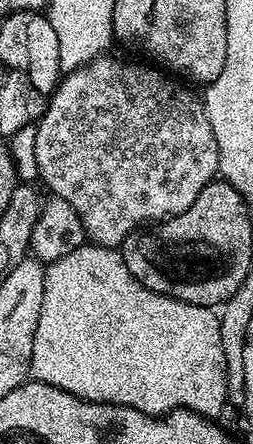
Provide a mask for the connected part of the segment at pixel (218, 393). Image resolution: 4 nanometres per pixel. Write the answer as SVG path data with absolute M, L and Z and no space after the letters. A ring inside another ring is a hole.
M84 245L65 253L57 261L45 267L45 297L41 297L41 317L37 317L37 333L33 333L33 357L31 358L30 378L36 383L53 385L65 393L73 393L79 399L88 399L94 403L112 403L137 409L146 415L165 415L169 411L182 409L195 411L198 415L219 417L227 403L227 351L223 348L223 331L219 328L219 319L210 307L193 305L185 301L170 299L168 295L153 293L145 289L123 260L122 250L113 247L96 247Z

